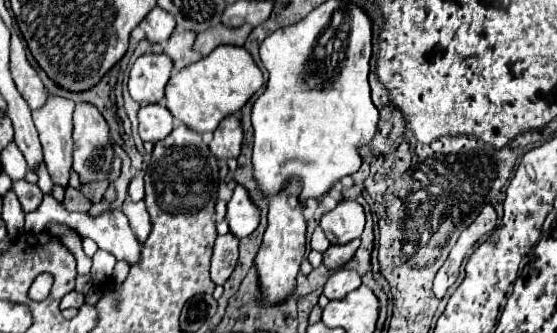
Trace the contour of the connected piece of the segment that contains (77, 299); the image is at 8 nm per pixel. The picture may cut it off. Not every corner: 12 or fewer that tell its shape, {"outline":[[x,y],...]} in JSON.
{"outline":[[76,290],[66,294],[59,305],[61,311],[80,308],[83,294]]}

